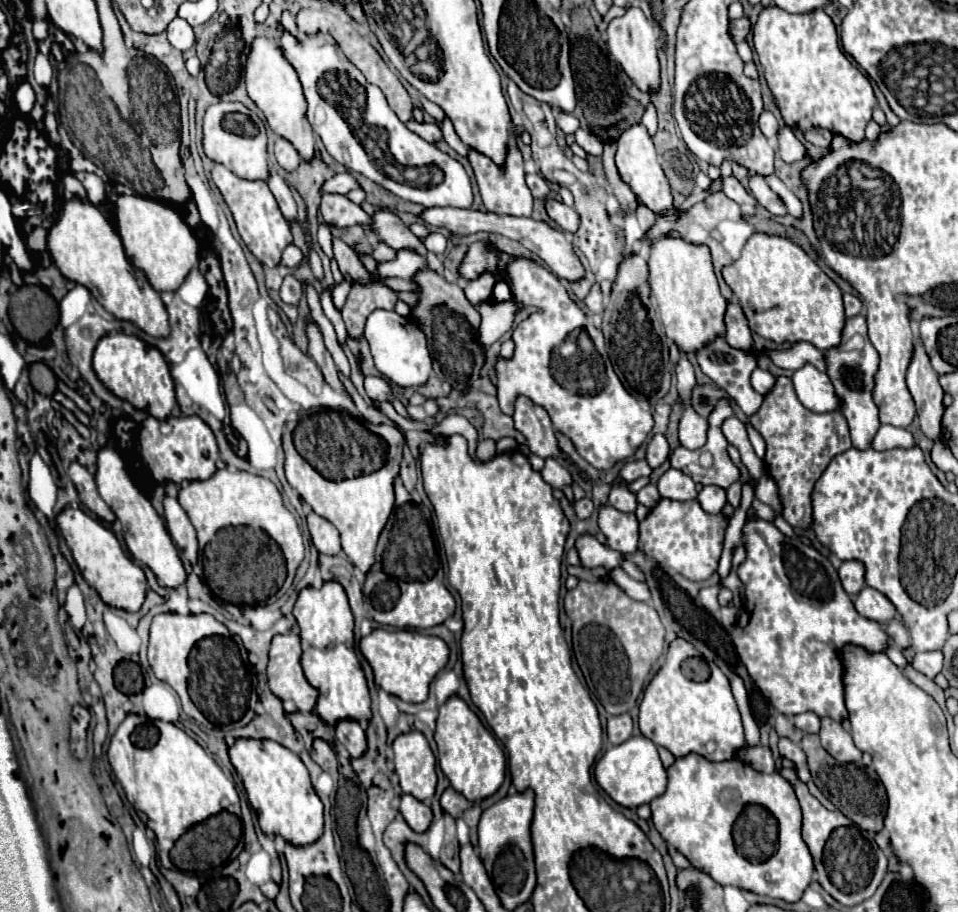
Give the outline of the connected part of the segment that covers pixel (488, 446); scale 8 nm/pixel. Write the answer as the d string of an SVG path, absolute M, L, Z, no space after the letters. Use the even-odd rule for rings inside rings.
M489 441L477 443L477 457L481 461L489 461L491 457L495 457L495 443L489 443Z

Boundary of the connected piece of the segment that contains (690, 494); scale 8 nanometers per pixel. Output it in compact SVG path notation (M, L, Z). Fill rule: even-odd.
M667 469L661 475L661 479L657 481L657 489L659 489L659 495L667 497L667 499L685 501L685 499L695 499L697 497L695 481L689 475L677 471L677 469Z

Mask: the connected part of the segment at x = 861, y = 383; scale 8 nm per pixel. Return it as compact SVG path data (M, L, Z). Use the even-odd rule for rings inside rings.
M857 315L847 319L845 323L845 335L841 339L841 345L831 347L827 351L823 351L825 361L827 361L827 375L835 387L835 393L839 397L839 411L841 415L847 419L849 429L851 429L851 441L855 449L869 449L871 441L879 429L879 409L873 401L873 387L875 387L875 373L879 371L879 353L875 351L875 347L871 345L869 337L867 337L867 325L865 325L865 317ZM853 335L861 335L865 339L865 347L863 349L847 349L845 343L853 337Z

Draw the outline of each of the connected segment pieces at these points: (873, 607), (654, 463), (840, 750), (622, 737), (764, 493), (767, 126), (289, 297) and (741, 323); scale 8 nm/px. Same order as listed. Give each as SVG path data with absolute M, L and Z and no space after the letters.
M863 587L853 603L855 603L855 609L857 609L859 615L863 615L867 619L873 619L873 621L879 621L883 625L889 619L895 617L893 603L873 587Z
M653 435L653 439L647 445L647 455L645 455L649 467L657 469L663 461L667 461L667 457L669 457L669 445L667 445L665 435Z
M823 717L819 737L821 737L823 749L829 755L833 755L837 761L853 763L853 761L861 759L861 751L855 747L853 737L837 721L833 721L829 717Z
M627 713L607 719L607 737L613 745L627 741L631 737L631 731L633 731L633 721Z
M763 475L763 477L757 481L755 497L757 497L761 503L771 505L775 511L781 511L781 503L777 501L777 487L773 485L773 481L769 481L769 477Z
M763 111L761 117L759 117L759 127L761 127L761 131L763 131L763 135L765 135L767 139L775 139L777 129L779 129L779 121L775 119L773 113Z
M287 275L285 279L283 279L283 285L281 285L281 299L285 301L285 303L289 303L289 305L297 305L299 303L299 299L301 299L301 295L303 295L303 285L301 285L301 281L299 279L295 279L293 275Z
M729 301L727 309L725 309L725 339L729 341L729 345L733 345L737 349L753 347L751 329L747 327L745 315L737 301Z

